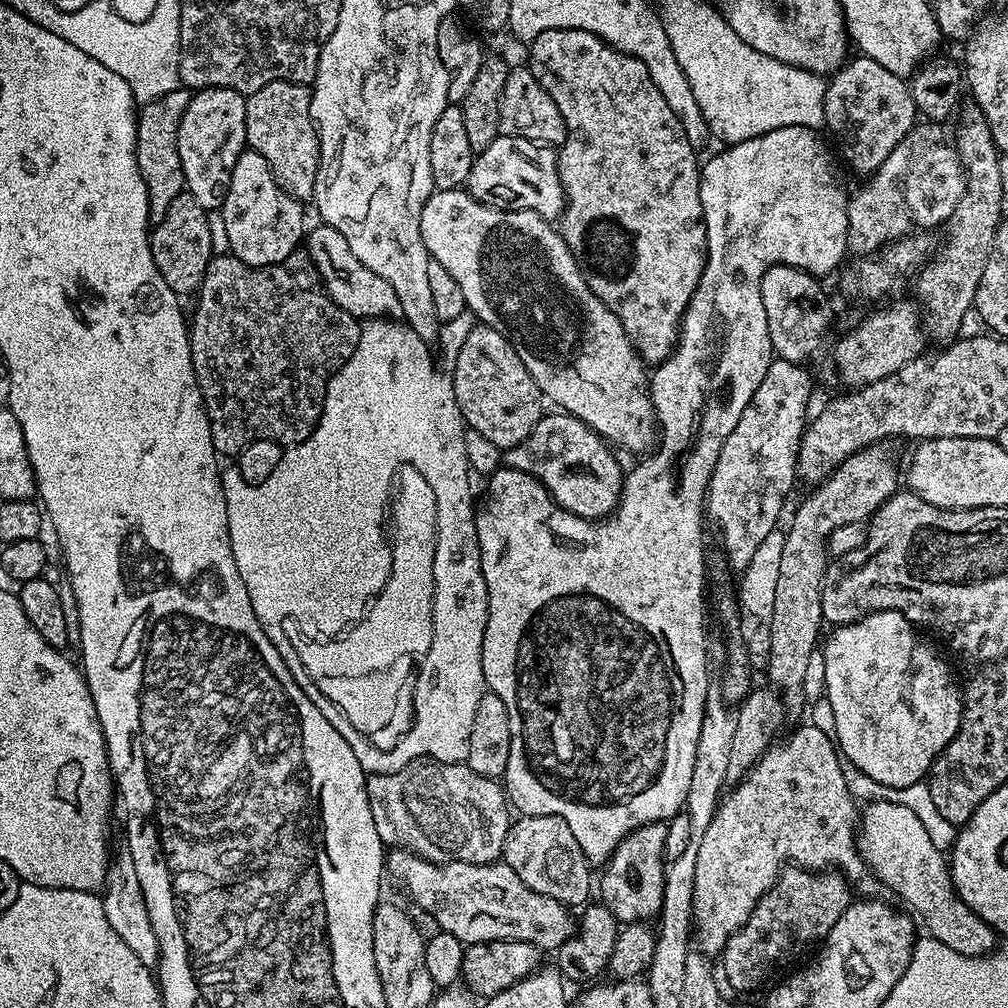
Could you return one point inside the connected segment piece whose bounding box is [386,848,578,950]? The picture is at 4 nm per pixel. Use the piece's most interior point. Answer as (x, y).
(477, 903)

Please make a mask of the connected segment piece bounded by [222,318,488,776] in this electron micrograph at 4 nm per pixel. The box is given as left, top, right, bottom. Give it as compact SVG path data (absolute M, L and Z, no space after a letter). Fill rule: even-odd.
M368 318L363 321L358 346L354 346L354 354L342 367L328 380L328 387L324 389L324 409L320 412L320 420L316 428L301 444L284 448L282 458L275 468L274 474L266 478L266 482L247 484L240 477L235 467L228 466L223 469L224 497L226 498L226 518L228 519L228 533L230 534L230 550L234 550L234 566L238 566L238 574L242 574L242 582L246 582L246 594L250 594L250 606L254 606L254 614L263 627L265 634L272 638L272 645L278 650L278 654L286 662L286 670L295 676L298 682L298 690L318 706L318 710L326 717L330 726L338 729L345 727L344 716L336 711L333 704L325 701L322 690L314 686L314 682L308 673L303 671L298 658L298 650L288 641L287 635L280 632L280 623L283 620L293 620L293 625L298 626L299 631L305 634L317 632L320 638L335 638L345 630L352 627L356 621L361 620L368 610L368 605L375 600L378 593L384 588L388 575L392 569L392 546L386 539L386 509L390 504L390 489L397 479L397 468L402 464L412 464L425 476L427 482L433 487L435 501L438 506L438 526L436 527L436 549L434 550L434 614L432 615L432 641L430 650L419 661L418 671L414 676L412 688L412 729L393 746L389 752L379 752L372 742L353 743L354 758L362 766L362 770L368 775L394 774L394 770L402 770L411 760L441 760L458 764L468 759L470 750L470 726L474 726L474 713L478 711L478 702L482 702L486 691L484 683L484 671L482 670L482 638L486 634L486 622L488 621L488 591L486 590L486 578L482 578L482 566L480 565L480 547L478 546L478 530L476 529L477 505L472 504L472 480L468 459L466 458L466 431L464 415L460 413L458 402L454 398L451 379L444 376L436 369L432 356L428 353L429 345L414 330L402 322L392 318Z

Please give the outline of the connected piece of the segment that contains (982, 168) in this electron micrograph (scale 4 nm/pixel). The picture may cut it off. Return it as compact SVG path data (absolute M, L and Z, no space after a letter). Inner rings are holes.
M968 98L959 105L958 118L959 116L960 125L956 128L954 147L960 164L964 167L962 202L958 202L954 214L948 220L948 233L944 236L940 253L937 256L935 253L931 263L919 269L915 277L916 292L921 300L919 303L926 309L927 339L937 340L940 346L947 345L961 335L960 327L968 312L970 316L973 311L978 282L982 282L982 270L986 270L988 255L996 237L996 227L1002 219L1000 207L1005 203L1001 188L1001 153L992 141L990 126L982 110L975 100Z

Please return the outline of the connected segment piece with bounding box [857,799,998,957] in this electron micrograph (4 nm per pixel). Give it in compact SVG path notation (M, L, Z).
M888 800L871 801L868 812L860 820L862 835L857 839L857 848L864 863L880 880L883 887L888 887L898 894L908 905L906 905L917 917L922 916L928 930L927 935L931 939L942 942L955 950L958 954L966 954L967 957L989 955L998 944L997 933L984 920L976 914L964 902L956 892L952 882L952 873L948 869L948 860L930 839L930 834L919 821L909 807L900 803L891 803Z

